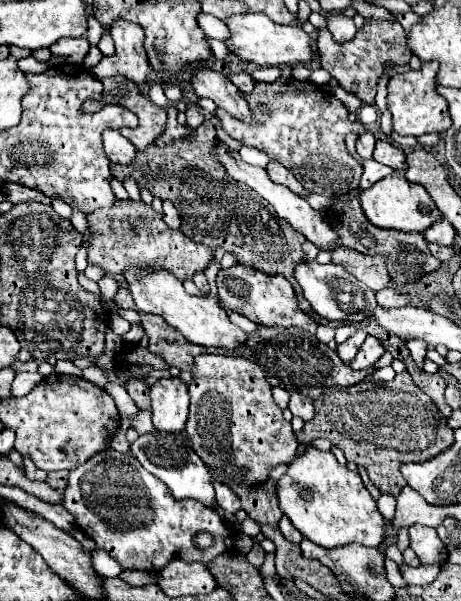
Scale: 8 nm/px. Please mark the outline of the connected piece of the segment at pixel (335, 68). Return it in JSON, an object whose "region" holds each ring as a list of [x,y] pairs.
{"region":[[[366,19],[364,27],[356,33],[356,37],[346,43],[336,43],[332,35],[328,33],[328,29],[320,29],[318,31],[318,53],[320,53],[322,69],[326,69],[338,81],[342,89],[356,95],[362,103],[368,103],[368,105],[374,105],[376,81],[382,75],[384,63],[404,65],[412,57],[410,49],[406,49],[406,33],[400,23],[374,21],[374,19]]]}

